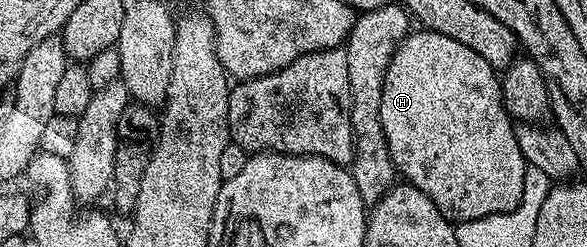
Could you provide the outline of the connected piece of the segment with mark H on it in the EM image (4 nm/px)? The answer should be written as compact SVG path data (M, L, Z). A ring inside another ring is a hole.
M411 21L400 27L397 33L396 31L393 33L384 53L381 55L380 64L377 66L375 123L378 124L380 147L386 156L388 166L399 181L400 178L404 181L401 183L405 187L417 190L428 201L430 208L434 208L445 219L461 218L487 210L510 208L518 200L522 155L518 141L518 130L515 130L514 121L506 112L504 101L500 95L501 79L498 77L497 71L490 69L475 52L466 48L466 44L462 44L462 40L454 40L450 36L446 36L446 32L438 32L438 28L434 28L425 22Z

